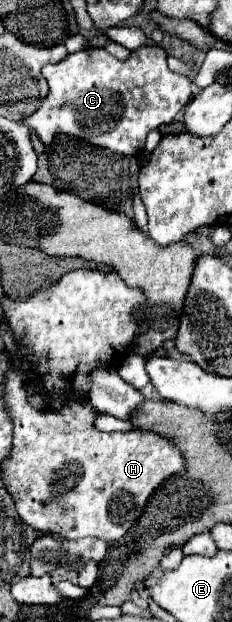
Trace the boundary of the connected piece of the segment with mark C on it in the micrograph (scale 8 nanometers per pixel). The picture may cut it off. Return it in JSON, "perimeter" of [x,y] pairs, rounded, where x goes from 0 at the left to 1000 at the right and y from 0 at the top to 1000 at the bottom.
{"perimeter":[[[375,74],[323,87],[289,87],[289,93],[246,103],[185,106],[185,122],[211,135],[211,151],[177,174],[91,199],[151,212],[194,235],[220,235],[246,215],[297,215],[504,248],[591,251],[625,238],[634,215],[694,199],[728,199],[832,154],[832,132],[720,109],[720,87],[685,74],[608,74],[547,96],[504,96],[453,77]]]}

